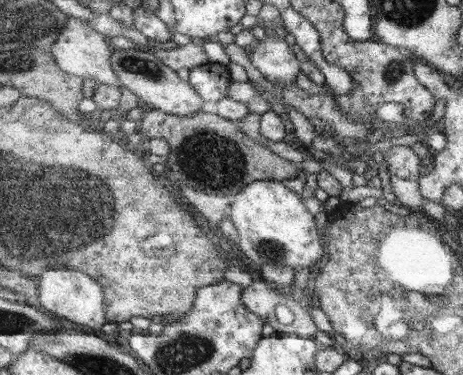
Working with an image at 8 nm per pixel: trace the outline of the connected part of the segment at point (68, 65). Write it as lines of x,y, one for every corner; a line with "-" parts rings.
70,17
62,34
58,36
48,51
55,56
58,66
66,72
120,88
122,87
121,80
111,61
113,49
108,38
104,34
96,32
94,25
87,23
84,19

